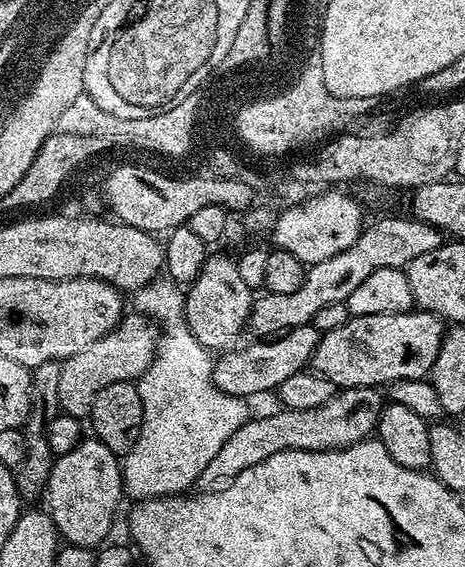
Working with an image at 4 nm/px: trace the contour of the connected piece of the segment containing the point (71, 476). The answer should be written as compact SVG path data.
M85 437L72 451L52 462L46 491L45 510L60 536L73 547L98 548L115 523L119 502L125 499L120 460L99 439Z

